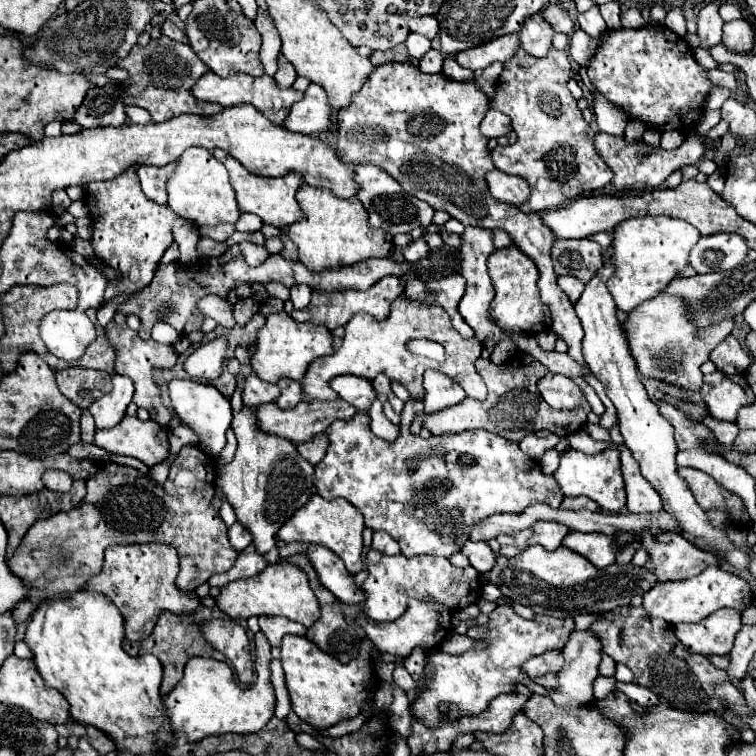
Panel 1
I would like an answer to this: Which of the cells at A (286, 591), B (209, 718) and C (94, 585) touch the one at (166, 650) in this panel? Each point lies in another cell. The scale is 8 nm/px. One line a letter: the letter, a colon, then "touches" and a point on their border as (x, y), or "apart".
A: touches (222, 611)
B: touches (186, 663)
C: touches (179, 614)

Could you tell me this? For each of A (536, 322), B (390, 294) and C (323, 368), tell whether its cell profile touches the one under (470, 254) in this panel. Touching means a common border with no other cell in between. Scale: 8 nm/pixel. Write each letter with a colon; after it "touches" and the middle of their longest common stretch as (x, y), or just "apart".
A: touches (491, 281)
B: apart
C: touches (478, 339)

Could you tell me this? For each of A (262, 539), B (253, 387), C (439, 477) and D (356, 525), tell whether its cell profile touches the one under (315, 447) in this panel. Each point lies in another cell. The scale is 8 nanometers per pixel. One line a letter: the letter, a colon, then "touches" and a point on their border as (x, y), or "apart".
A: touches (303, 456)
B: apart
C: touches (326, 448)
D: apart

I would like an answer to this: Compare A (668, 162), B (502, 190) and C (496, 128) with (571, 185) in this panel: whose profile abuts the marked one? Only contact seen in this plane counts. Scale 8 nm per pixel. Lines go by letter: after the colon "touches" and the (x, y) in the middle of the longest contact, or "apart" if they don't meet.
A: touches (603, 158)
B: touches (516, 175)
C: touches (504, 114)

